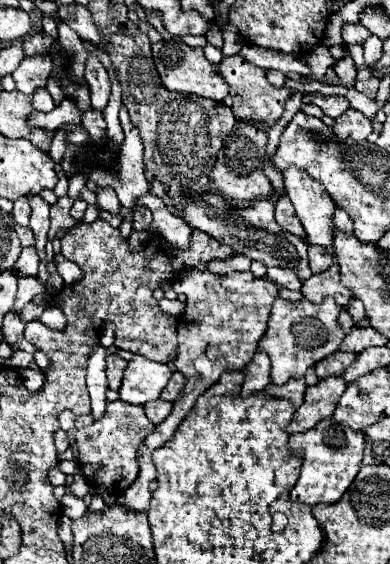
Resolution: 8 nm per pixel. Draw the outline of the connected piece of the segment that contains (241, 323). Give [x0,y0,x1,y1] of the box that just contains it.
[118,270,278,512]

